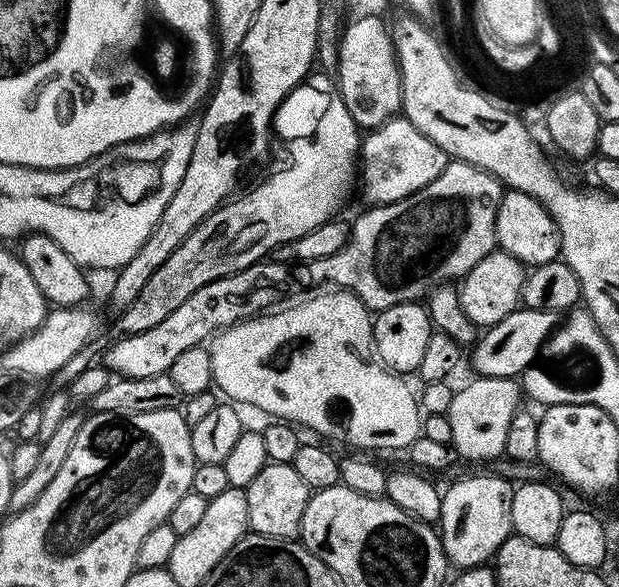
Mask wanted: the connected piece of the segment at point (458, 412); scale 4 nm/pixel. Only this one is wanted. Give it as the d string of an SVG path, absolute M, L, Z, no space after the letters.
M479 376L472 384L456 391L453 402L445 415L449 418L449 427L453 429L450 445L460 457L467 460L488 460L494 462L507 452L509 426L521 410L519 404L521 384L515 378L493 378Z

